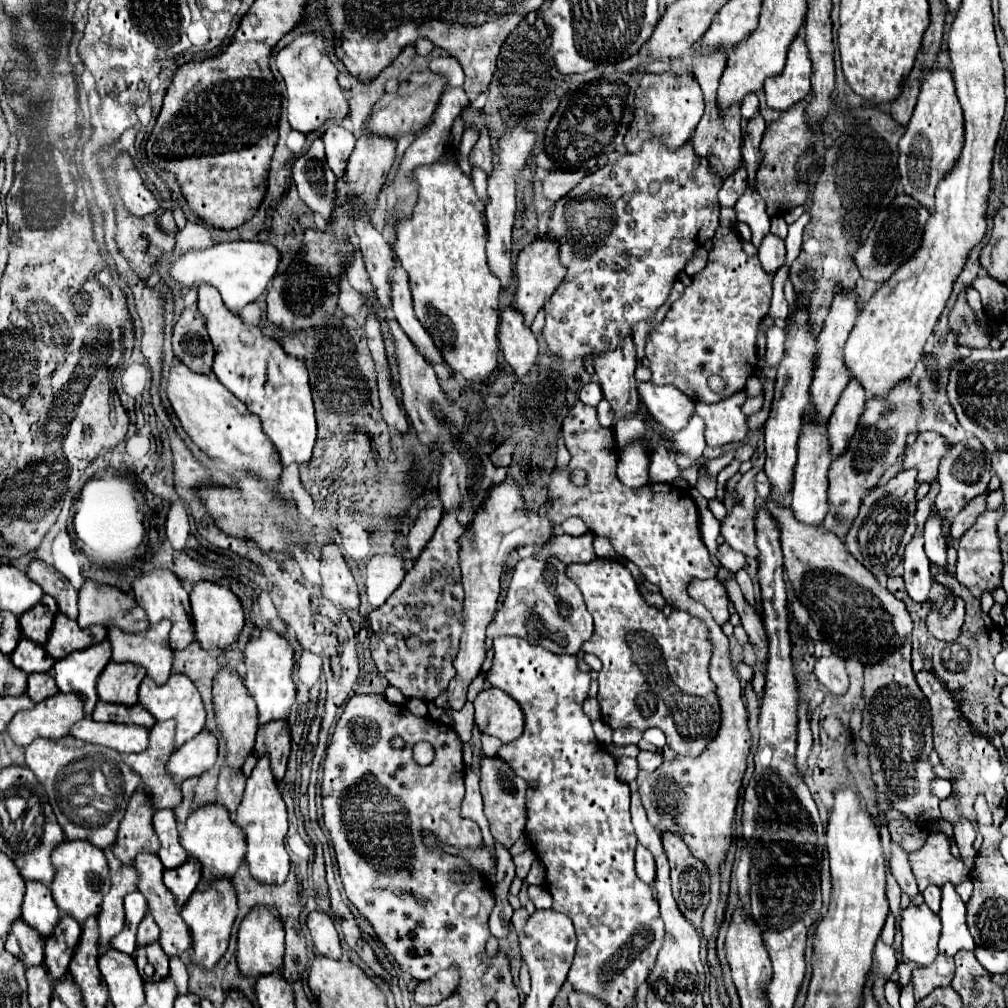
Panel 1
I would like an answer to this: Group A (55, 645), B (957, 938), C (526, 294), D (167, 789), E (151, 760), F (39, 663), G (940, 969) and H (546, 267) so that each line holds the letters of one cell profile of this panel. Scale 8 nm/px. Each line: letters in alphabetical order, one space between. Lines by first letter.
A
B
C H
D E
F
G

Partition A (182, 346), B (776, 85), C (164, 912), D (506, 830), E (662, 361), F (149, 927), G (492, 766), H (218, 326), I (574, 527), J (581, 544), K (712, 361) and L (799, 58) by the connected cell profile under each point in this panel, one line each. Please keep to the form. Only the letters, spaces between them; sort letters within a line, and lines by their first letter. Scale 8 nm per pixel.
A
B L
C
D G
E K
F
H
I
J

